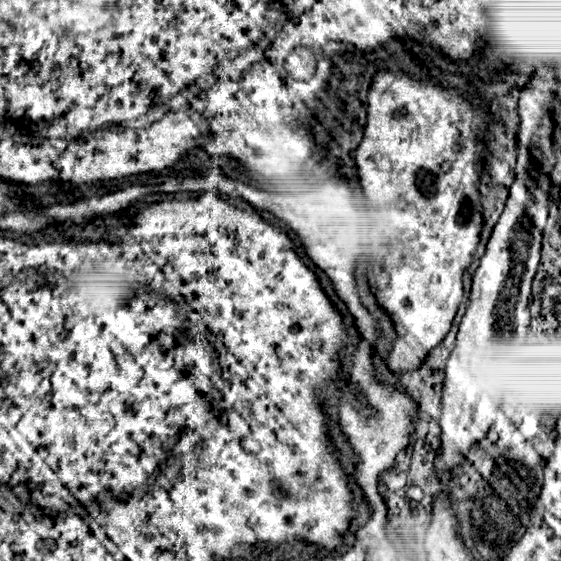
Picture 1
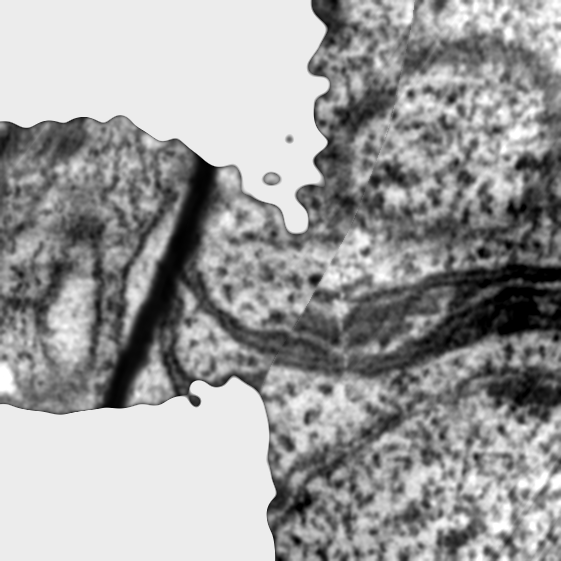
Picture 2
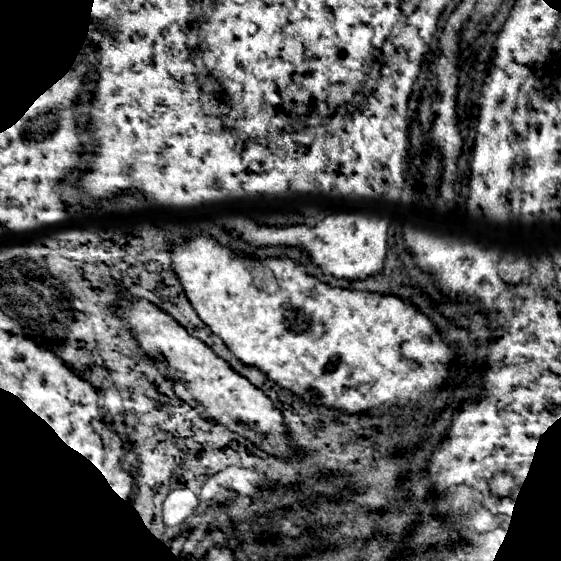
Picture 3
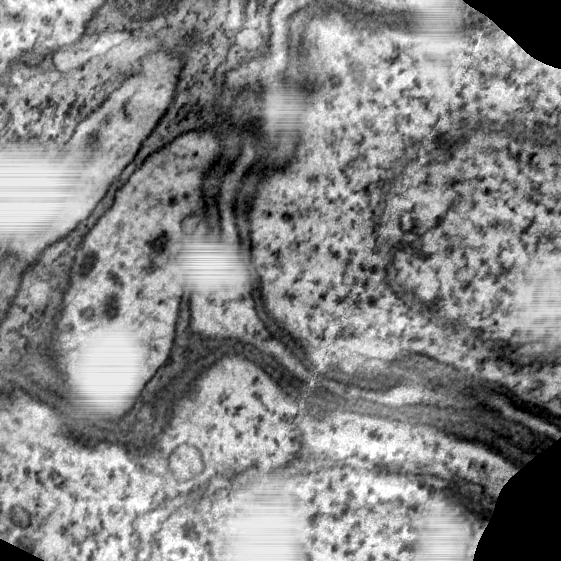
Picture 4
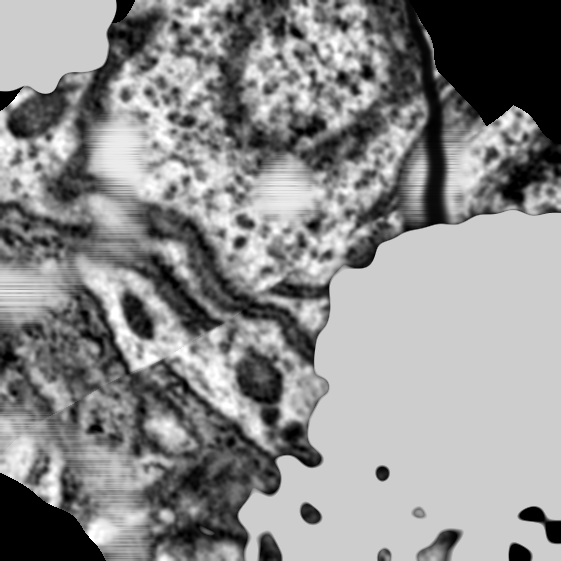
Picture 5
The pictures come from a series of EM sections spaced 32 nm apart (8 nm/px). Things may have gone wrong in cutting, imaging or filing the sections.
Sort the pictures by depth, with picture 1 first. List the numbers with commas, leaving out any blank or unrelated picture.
1, 4, 3, 2, 5

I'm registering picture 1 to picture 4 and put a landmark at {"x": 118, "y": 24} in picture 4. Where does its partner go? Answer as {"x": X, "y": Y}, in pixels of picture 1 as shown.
{"x": 520, "y": 449}

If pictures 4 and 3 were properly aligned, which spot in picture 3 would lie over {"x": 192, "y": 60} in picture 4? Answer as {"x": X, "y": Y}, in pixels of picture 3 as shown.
{"x": 112, "y": 274}

